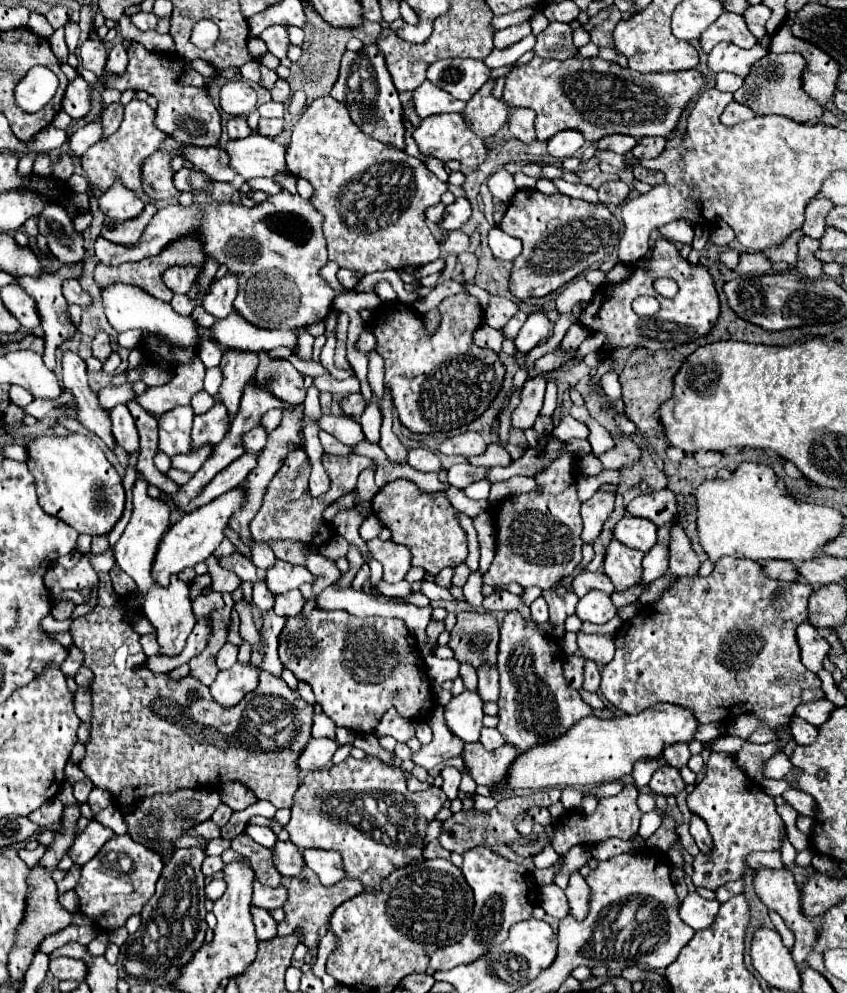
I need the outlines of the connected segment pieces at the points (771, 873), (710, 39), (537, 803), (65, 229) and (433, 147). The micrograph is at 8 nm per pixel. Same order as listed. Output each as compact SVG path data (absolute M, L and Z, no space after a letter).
M759 869L759 871L755 871L755 889L757 889L759 899L771 911L777 911L783 917L785 925L795 933L795 945L793 945L791 955L793 955L795 963L805 963L807 955L813 951L813 947L817 943L817 927L801 911L803 909L803 901L801 901L801 889L795 883L795 875L789 869L779 869L779 871L777 869Z
M723 13L709 29L703 31L701 35L701 49L709 53L719 41L735 43L737 47L751 49L757 39L747 31L747 23L743 23L743 15L737 13Z
M545 789L545 791L537 791L533 795L521 795L521 797L509 797L497 803L495 809L491 811L477 811L477 809L467 809L467 811L459 811L455 815L451 815L445 823L443 823L443 833L439 835L439 843L451 851L451 853L461 853L469 851L471 847L495 847L495 845L503 845L507 847L509 843L513 843L515 839L521 839L523 835L513 827L513 819L521 813L527 811L531 807L549 807L553 803L557 803L561 797L559 789Z
M49 205L39 215L39 233L47 239L51 253L61 263L77 263L83 259L83 237L75 233L73 221L67 217L63 207Z
M443 113L443 115L431 115L427 119L421 121L421 125L415 129L413 133L415 141L419 143L419 149L425 153L425 155L433 155L433 157L439 157L443 161L449 161L449 159L457 159L461 161L463 165L475 169L479 167L485 159L487 159L487 153L489 153L489 147L487 147L487 139L479 139L473 131L471 131L471 125L463 119L461 113Z

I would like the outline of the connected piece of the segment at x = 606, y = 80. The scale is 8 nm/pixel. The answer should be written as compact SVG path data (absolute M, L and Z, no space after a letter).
M535 55L529 63L515 67L507 75L503 97L507 99L507 103L515 107L529 107L537 113L535 129L539 141L547 141L549 137L553 137L563 129L577 129L585 135L587 141L595 141L613 133L625 133L641 139L645 135L669 137L677 129L685 107L693 99L697 99L707 87L709 87L709 79L701 71L673 71L673 73L645 75L631 69L623 69L621 65L611 61L601 61L599 57L583 59L583 61L557 61L557 59L541 59Z

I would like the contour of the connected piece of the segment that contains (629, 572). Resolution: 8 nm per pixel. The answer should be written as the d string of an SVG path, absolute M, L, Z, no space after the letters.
M613 539L609 543L607 553L605 553L603 571L613 581L615 591L625 591L631 585L637 585L641 581L641 577L643 577L643 565L641 565L643 557L645 557L643 551L629 549L623 543L619 543L617 539Z

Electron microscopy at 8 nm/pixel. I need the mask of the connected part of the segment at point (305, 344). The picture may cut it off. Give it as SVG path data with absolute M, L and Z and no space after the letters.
M299 337L299 347L295 355L299 359L311 359L313 357L313 337Z

